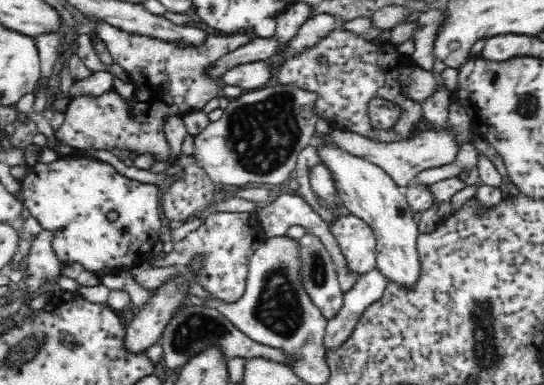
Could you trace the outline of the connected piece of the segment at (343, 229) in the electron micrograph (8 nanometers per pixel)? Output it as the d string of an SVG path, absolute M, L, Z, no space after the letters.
M344 215L327 225L345 257L347 273L361 276L376 268L375 237L367 224L355 215Z

